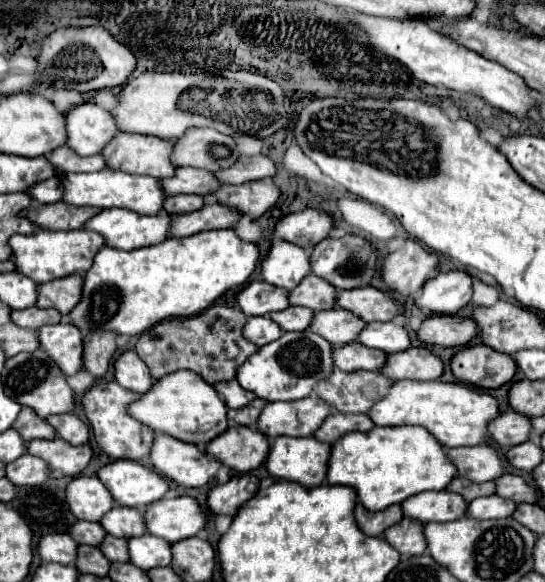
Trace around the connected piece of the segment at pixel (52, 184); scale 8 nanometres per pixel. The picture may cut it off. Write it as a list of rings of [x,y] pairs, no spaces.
[[[57,177],[39,181],[37,185],[29,187],[29,197],[39,201],[39,203],[57,203],[61,201],[61,183],[57,181]]]

